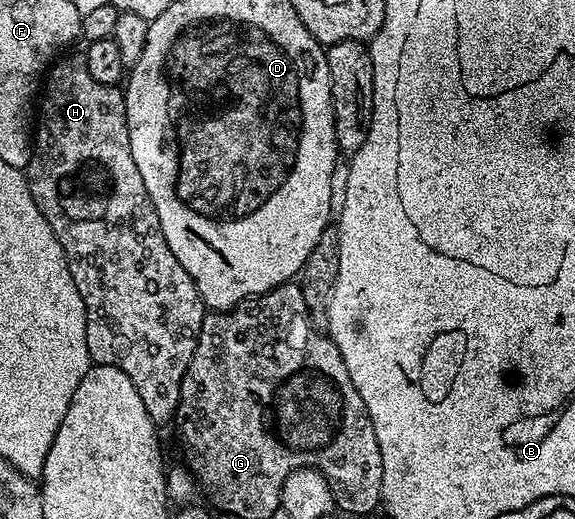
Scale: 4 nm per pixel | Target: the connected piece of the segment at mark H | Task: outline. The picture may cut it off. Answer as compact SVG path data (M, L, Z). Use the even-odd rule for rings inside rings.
M64 56L49 69L46 81L42 86L42 97L38 102L38 125L34 130L34 145L32 161L26 167L28 187L42 212L42 216L50 224L50 228L58 236L62 248L68 254L70 276L74 276L74 284L78 288L78 296L82 296L84 306L88 309L88 323L86 324L86 348L89 359L97 366L113 366L126 376L138 388L138 396L142 396L142 404L146 404L146 412L150 412L150 420L157 424L172 422L182 392L182 376L186 376L186 368L194 356L194 348L198 344L198 336L202 328L202 320L206 313L203 300L200 299L198 288L178 264L178 256L170 252L170 244L166 244L166 236L162 236L162 228L158 224L158 212L150 200L150 192L146 192L146 184L142 184L142 172L138 172L138 164L134 164L134 152L130 152L130 132L126 122L128 104L126 94L120 86L98 84L94 76L86 68L83 57L68 58Z

